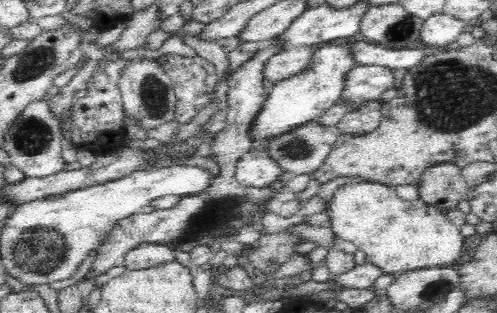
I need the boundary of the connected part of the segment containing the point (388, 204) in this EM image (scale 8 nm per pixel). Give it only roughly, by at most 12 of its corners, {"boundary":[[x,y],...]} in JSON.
{"boundary":[[395,185],[325,202],[334,235],[386,273],[458,264],[459,228]]}

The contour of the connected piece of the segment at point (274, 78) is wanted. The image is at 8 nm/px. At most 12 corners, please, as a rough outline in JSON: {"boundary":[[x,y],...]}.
{"boundary":[[287,46],[264,68],[273,83],[308,68],[313,46]]}

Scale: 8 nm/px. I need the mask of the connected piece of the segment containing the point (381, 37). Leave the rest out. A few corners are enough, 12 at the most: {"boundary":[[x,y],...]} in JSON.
{"boundary":[[400,3],[374,6],[360,32],[400,50],[420,40],[423,20]]}

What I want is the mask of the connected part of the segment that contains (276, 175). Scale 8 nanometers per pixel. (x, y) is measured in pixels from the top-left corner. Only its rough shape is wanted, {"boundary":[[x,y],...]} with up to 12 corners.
{"boundary":[[255,147],[235,173],[242,186],[277,187],[288,176]]}

